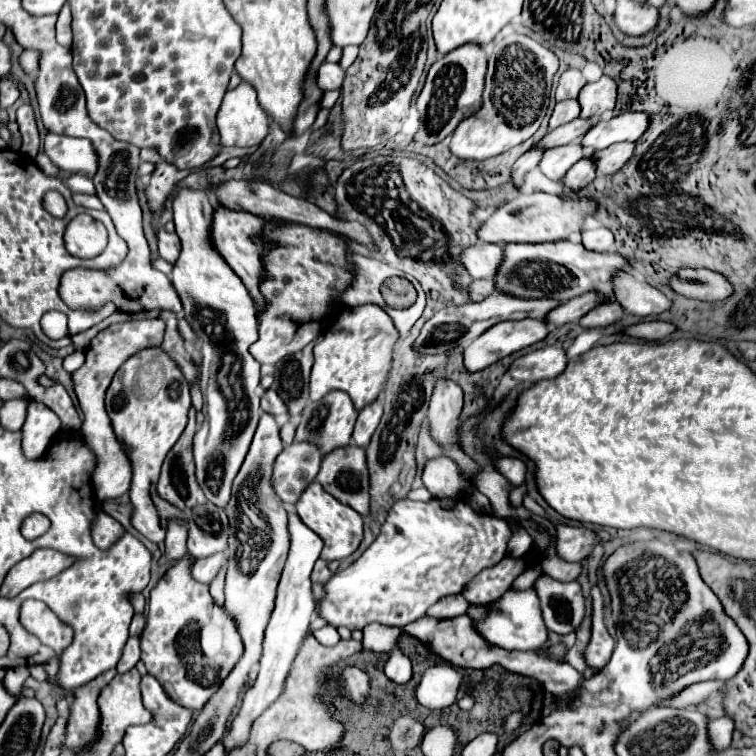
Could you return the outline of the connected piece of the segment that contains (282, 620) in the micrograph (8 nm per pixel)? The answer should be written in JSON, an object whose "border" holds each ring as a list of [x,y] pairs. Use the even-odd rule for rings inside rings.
{"border":[[[289,509],[289,533],[291,533],[291,549],[289,549],[289,557],[281,575],[281,583],[277,589],[277,601],[275,601],[275,611],[271,615],[271,621],[265,629],[265,639],[263,639],[263,655],[261,655],[261,669],[259,669],[259,677],[257,681],[249,687],[249,691],[245,691],[243,703],[239,707],[239,713],[235,715],[235,719],[231,721],[227,733],[223,735],[223,747],[225,747],[225,755],[229,755],[233,749],[243,747],[249,741],[249,733],[251,733],[251,725],[253,721],[273,703],[277,701],[277,697],[283,691],[285,685],[285,677],[291,669],[291,663],[299,651],[301,641],[307,635],[307,627],[311,623],[311,617],[315,613],[315,603],[313,603],[313,591],[311,591],[311,569],[315,565],[315,561],[319,559],[319,553],[323,549],[323,541],[321,537],[307,529],[305,523],[301,523],[299,515]]]}

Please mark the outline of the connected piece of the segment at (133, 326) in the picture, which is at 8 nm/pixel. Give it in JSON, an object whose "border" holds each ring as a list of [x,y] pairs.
{"border":[[[143,317],[143,319],[117,323],[117,325],[105,329],[103,333],[99,333],[97,337],[91,339],[89,347],[85,349],[83,367],[79,367],[73,373],[75,393],[77,393],[77,399],[79,399],[79,407],[83,411],[81,437],[83,437],[83,443],[95,455],[95,469],[93,469],[93,477],[91,477],[91,487],[93,487],[93,493],[95,493],[97,501],[121,497],[123,493],[129,491],[129,485],[131,485],[129,461],[125,457],[125,451],[121,449],[121,443],[117,441],[117,437],[113,433],[111,421],[109,421],[107,411],[105,411],[105,403],[103,403],[105,391],[107,391],[115,371],[123,365],[123,361],[129,359],[131,355],[135,355],[137,351],[161,345],[163,333],[165,333],[165,323],[161,319]]]}

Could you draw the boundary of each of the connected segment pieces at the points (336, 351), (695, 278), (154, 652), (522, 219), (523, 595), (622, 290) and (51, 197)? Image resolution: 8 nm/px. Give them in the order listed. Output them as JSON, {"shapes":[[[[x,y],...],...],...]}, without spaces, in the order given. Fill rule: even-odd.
{"shapes":[[[[367,303],[345,309],[335,319],[333,329],[325,331],[323,339],[313,347],[315,363],[309,379],[309,397],[313,401],[319,401],[325,393],[329,393],[329,389],[339,389],[349,393],[357,411],[361,411],[365,403],[379,397],[379,391],[387,381],[387,373],[391,369],[391,355],[397,339],[399,333],[391,317],[379,305]],[[339,331],[345,331],[347,335],[337,335]]],[[[681,269],[669,279],[669,285],[675,293],[701,301],[721,301],[733,295],[731,285],[709,269]]],[[[187,553],[179,561],[175,561],[165,575],[159,579],[155,589],[149,597],[149,611],[147,611],[147,625],[141,633],[141,661],[145,663],[147,671],[163,685],[165,693],[177,701],[179,705],[185,705],[187,709],[193,709],[195,713],[205,707],[209,697],[219,689],[221,681],[231,673],[231,669],[237,665],[237,661],[243,655],[243,641],[237,631],[237,623],[233,617],[225,611],[225,607],[217,605],[209,593],[209,585],[199,583],[191,577],[191,565],[193,557]]],[[[521,193],[513,201],[501,205],[479,229],[477,237],[479,241],[485,243],[545,243],[545,241],[559,241],[559,239],[569,239],[573,233],[579,233],[583,227],[583,219],[589,217],[595,211],[595,203],[589,199],[571,199],[571,197],[561,197],[561,195],[551,195],[551,193]]],[[[533,587],[525,591],[507,589],[497,601],[487,605],[487,615],[479,621],[473,621],[473,629],[485,637],[487,643],[497,645],[507,651],[527,651],[527,649],[539,649],[547,641],[547,627],[543,623],[541,607],[537,601],[537,593]]],[[[629,271],[615,273],[613,291],[615,301],[631,315],[659,315],[671,307],[671,301],[665,293],[661,293],[645,281],[637,281]]],[[[47,191],[45,197],[43,197],[43,205],[55,217],[63,217],[65,215],[65,199],[57,191]]]]}

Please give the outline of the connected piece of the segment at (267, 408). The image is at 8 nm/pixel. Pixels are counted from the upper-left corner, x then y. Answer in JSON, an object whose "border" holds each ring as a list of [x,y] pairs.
{"border":[[[273,389],[265,391],[265,395],[263,395],[263,399],[261,399],[261,409],[263,409],[265,413],[273,415],[273,417],[279,417],[279,419],[283,419],[283,417],[289,415],[287,405],[281,401],[281,397],[279,397]]]}

